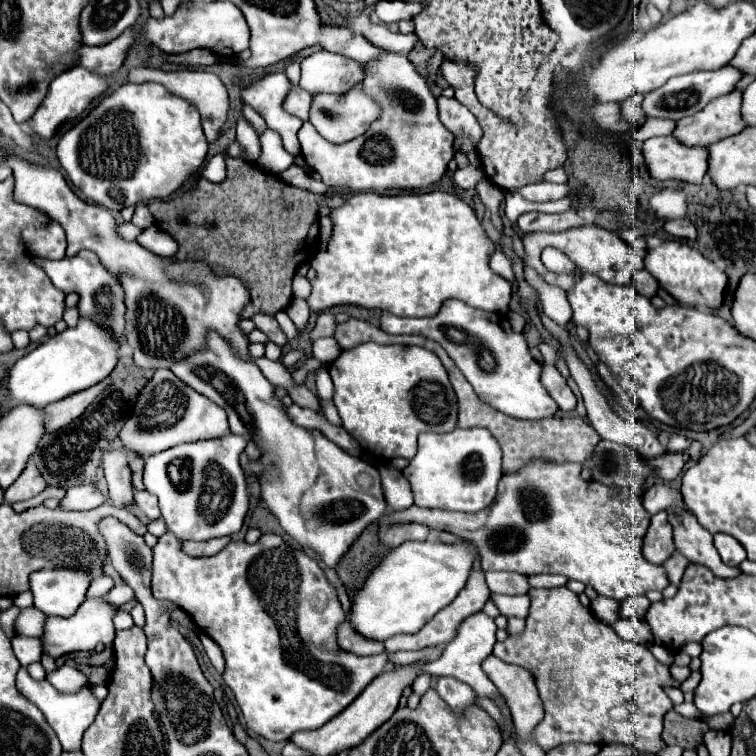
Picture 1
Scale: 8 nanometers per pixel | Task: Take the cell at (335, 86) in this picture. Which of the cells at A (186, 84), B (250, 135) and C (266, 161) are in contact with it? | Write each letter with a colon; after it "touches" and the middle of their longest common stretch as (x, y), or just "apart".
A: apart
B: apart
C: apart

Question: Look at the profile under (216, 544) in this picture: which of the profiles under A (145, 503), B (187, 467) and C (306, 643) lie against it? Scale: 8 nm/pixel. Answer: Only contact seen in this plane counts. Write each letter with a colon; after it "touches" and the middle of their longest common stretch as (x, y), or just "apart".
A: apart
B: touches (206, 539)
C: touches (201, 556)

